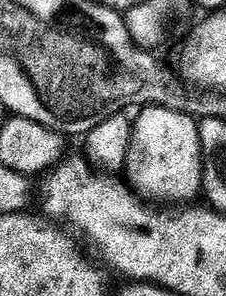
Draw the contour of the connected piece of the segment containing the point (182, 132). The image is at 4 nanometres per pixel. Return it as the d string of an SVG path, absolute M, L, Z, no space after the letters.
M145 106L139 112L141 115L135 116L126 164L127 182L131 190L144 201L153 199L156 203L188 203L191 199L199 200L204 186L204 152L200 150L200 128L195 118L192 120L180 111L171 111L164 106Z

